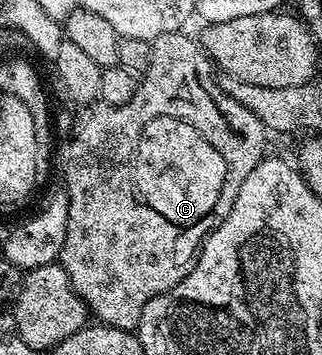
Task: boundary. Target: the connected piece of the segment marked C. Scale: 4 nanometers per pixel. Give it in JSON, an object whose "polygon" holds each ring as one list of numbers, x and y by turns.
{"polygon":[[182,30,173,33,161,33,161,37,150,40,151,56,147,70,142,72,139,79,139,88,125,105,114,107,102,101,96,101,84,106,83,111,75,119,75,128,71,131,71,140,67,143,67,152,63,155,63,183,67,192,67,204,69,205,69,221,65,229,65,245,61,249,58,262,62,263,65,273,69,273,69,281,75,292,83,299,83,304,92,316,95,315,100,324,108,327,116,327,122,331,131,331,138,328,139,318,143,312,143,306,153,297,163,295,173,285,177,285,186,277,193,268,195,260,199,257,199,249,202,247,208,235,217,230,221,221,229,217,233,209,233,201,237,201,237,189,241,189,241,181,253,173,255,166,265,157,263,142,269,137,263,123,253,113,233,101,232,97,222,92,218,84,213,64,203,51,198,42,195,43,189,36,183,35]]}

